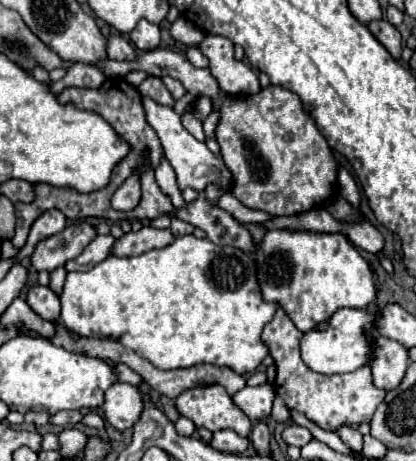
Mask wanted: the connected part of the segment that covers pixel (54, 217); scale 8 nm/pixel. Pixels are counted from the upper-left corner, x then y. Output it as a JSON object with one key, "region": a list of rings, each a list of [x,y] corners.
{"region":[[[47,210],[43,212],[31,226],[31,232],[29,232],[29,240],[27,240],[27,246],[19,252],[19,260],[21,258],[29,258],[29,254],[33,252],[35,244],[39,240],[45,240],[57,232],[61,232],[63,228],[67,226],[67,218],[63,216],[63,212],[59,210]]]}

